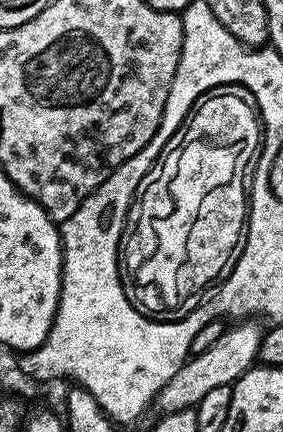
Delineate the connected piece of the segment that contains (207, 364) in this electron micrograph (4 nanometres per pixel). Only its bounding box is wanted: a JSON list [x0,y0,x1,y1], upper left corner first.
[156,322,264,413]

